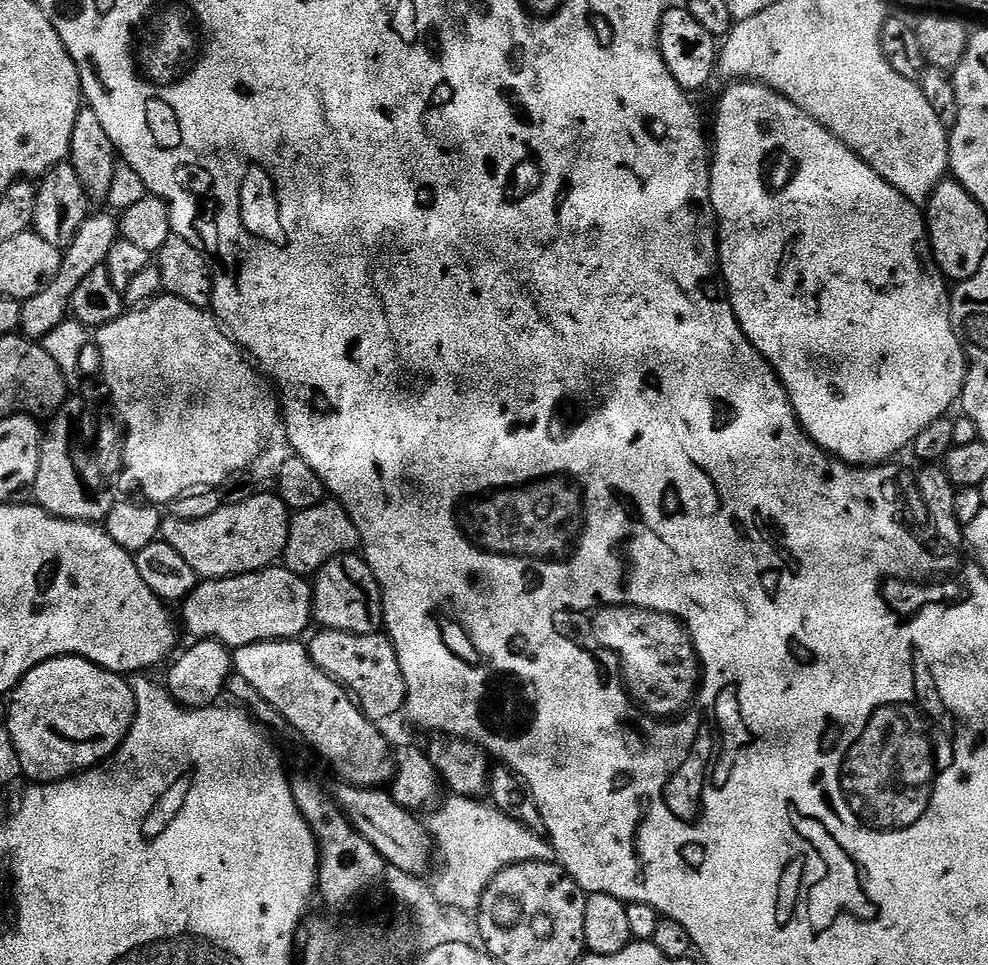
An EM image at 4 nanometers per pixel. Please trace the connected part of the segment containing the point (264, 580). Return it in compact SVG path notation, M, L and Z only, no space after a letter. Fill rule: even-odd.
M269 566L259 572L242 572L239 576L225 576L222 580L204 580L182 601L182 628L196 640L217 640L233 650L267 640L295 640L303 637L308 623L314 620L312 606L313 585L305 577L294 574L283 566Z

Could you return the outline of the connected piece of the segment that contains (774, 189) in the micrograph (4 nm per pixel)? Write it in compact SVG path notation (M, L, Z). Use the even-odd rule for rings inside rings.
M732 82L727 85L729 88L720 96L720 101L716 104L716 149L710 152L710 183L707 185L706 192L712 195L712 208L716 211L716 220L720 223L720 236L718 232L718 268L722 273L722 284L726 289L726 299L731 304L736 320L740 324L740 329L744 331L744 337L752 343L761 358L768 363L768 367L776 374L780 385L784 387L784 391L788 394L788 401L792 404L792 409L796 412L796 419L800 425L804 427L808 435L811 436L819 448L831 454L833 457L839 458L845 464L853 466L880 466L891 456L899 454L903 448L907 449L918 438L918 434L922 430L926 430L926 426L930 426L930 422L945 419L949 415L948 411L959 401L961 392L964 391L964 374L965 358L964 350L960 346L960 339L954 334L952 329L952 319L948 310L948 301L950 299L950 288L946 283L945 277L939 268L924 265L924 260L920 257L920 239L923 241L926 236L926 220L916 208L912 208L913 201L905 196L900 189L889 184L887 180L883 180L880 175L871 168L867 162L861 159L856 153L851 152L848 147L840 140L837 140L828 129L823 128L821 124L816 123L816 119L804 113L797 104L781 96L780 93L769 91L765 85L759 82Z

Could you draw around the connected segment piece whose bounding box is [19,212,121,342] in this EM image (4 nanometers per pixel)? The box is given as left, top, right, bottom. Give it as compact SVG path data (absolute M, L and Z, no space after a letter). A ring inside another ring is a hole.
M100 212L97 216L96 213L89 214L75 236L63 249L60 269L56 271L56 277L42 291L34 294L34 298L23 301L19 331L29 340L43 341L44 336L50 334L50 330L54 330L54 326L61 324L69 315L74 290L78 288L82 278L86 278L86 274L90 274L90 270L103 265L110 252L110 246L114 246L114 242L118 239L121 239L120 221L115 215L111 216L108 212Z

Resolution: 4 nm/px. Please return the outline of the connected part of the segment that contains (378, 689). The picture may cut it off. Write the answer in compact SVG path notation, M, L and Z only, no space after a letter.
M329 628L317 631L317 636L312 641L307 641L306 647L312 655L312 660L322 671L332 680L341 684L349 696L360 705L360 709L372 720L385 722L391 716L396 716L405 711L408 691L406 690L407 680L402 674L402 666L398 662L396 647L391 639L384 634L350 634L349 632L339 632Z

